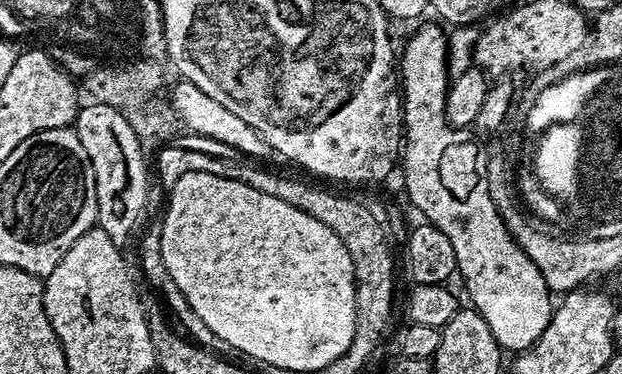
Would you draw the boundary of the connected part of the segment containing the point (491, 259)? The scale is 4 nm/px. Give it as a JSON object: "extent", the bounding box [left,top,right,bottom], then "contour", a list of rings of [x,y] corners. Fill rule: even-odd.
{"extent":[400,26,552,352],"contour":[[[438,26],[420,27],[407,40],[406,51],[400,54],[400,126],[404,131],[400,174],[402,170],[406,177],[406,194],[411,204],[427,223],[451,240],[458,261],[457,273],[466,281],[473,309],[484,316],[503,351],[521,352],[533,347],[550,322],[552,291],[497,214],[488,190],[487,151],[470,139],[469,129],[459,128],[448,120],[446,34]]]}

